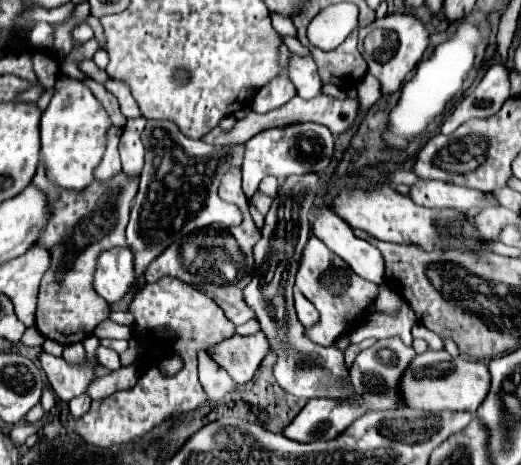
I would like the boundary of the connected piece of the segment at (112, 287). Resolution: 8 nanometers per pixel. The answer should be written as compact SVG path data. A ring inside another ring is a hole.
M111 248L97 258L93 288L109 304L119 302L133 284L133 254L129 248Z

